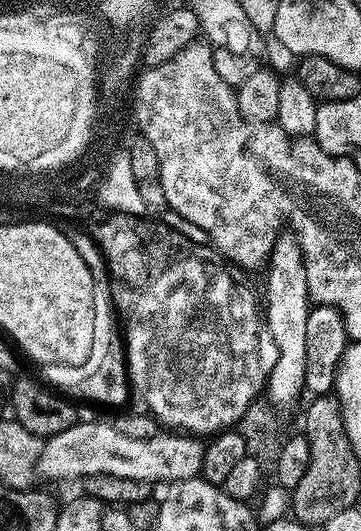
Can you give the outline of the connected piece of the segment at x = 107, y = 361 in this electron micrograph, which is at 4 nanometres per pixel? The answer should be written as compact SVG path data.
M89 231L78 240L78 253L84 258L84 266L94 279L94 325L92 326L92 350L88 350L86 359L86 402L107 404L110 408L121 409L129 396L132 396L130 374L126 370L126 350L124 336L120 331L120 320L114 317L116 301L110 292L110 269L106 267L106 256L94 241Z

